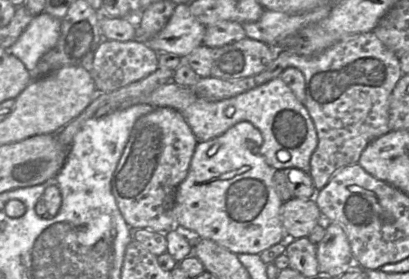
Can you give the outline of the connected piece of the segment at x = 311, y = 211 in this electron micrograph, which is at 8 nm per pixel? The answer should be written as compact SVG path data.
M293 197L283 203L281 221L289 239L300 239L308 237L318 224L324 222L324 218L314 198Z

